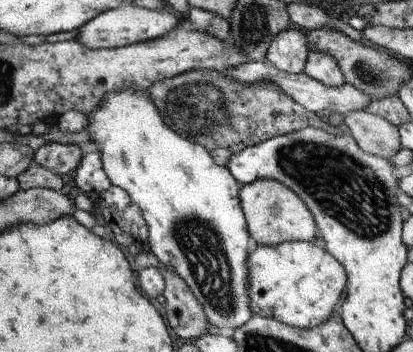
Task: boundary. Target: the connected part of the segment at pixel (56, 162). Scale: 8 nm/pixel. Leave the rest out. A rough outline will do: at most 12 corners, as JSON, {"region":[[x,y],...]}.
{"region":[[46,142],[35,152],[34,161],[74,174],[85,146]]}

